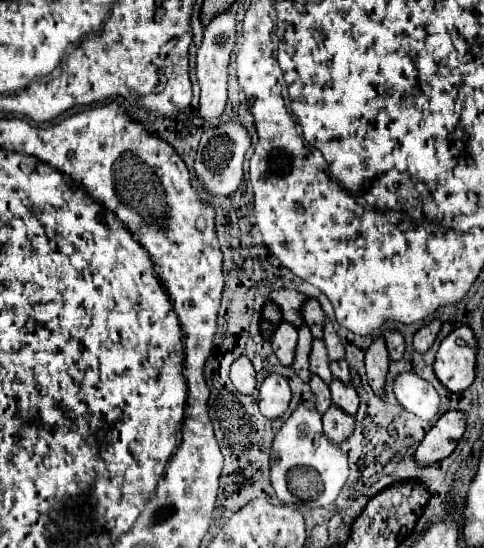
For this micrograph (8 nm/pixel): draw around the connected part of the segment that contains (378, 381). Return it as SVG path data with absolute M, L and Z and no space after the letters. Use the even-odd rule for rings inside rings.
M377 337L367 353L365 353L365 369L367 369L367 379L369 385L373 387L373 391L377 395L383 393L383 385L385 385L385 375L387 375L387 367L389 367L389 355L385 349L385 341L383 337Z

